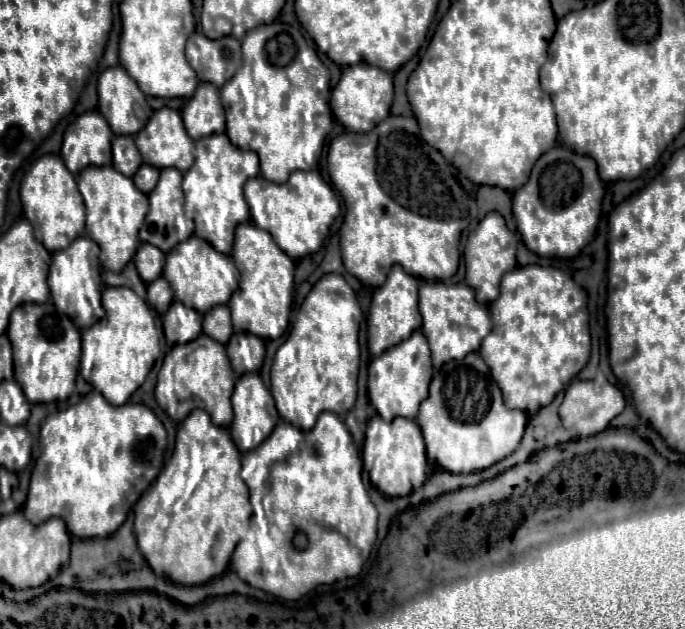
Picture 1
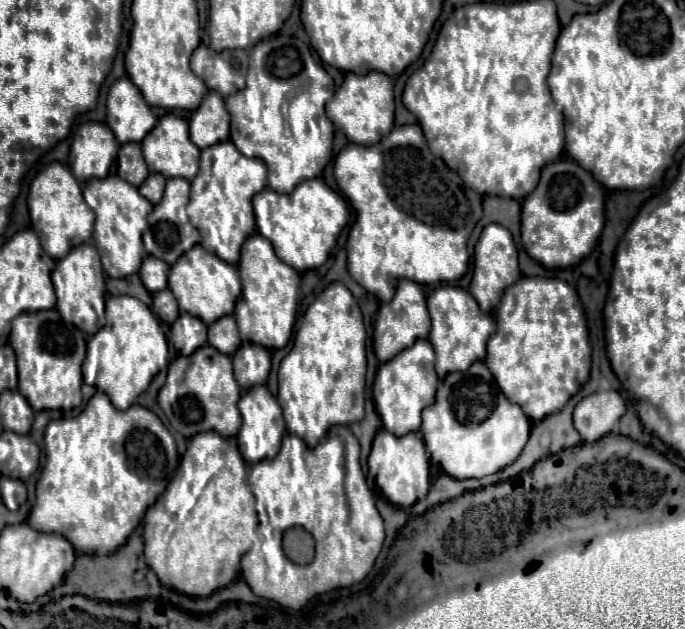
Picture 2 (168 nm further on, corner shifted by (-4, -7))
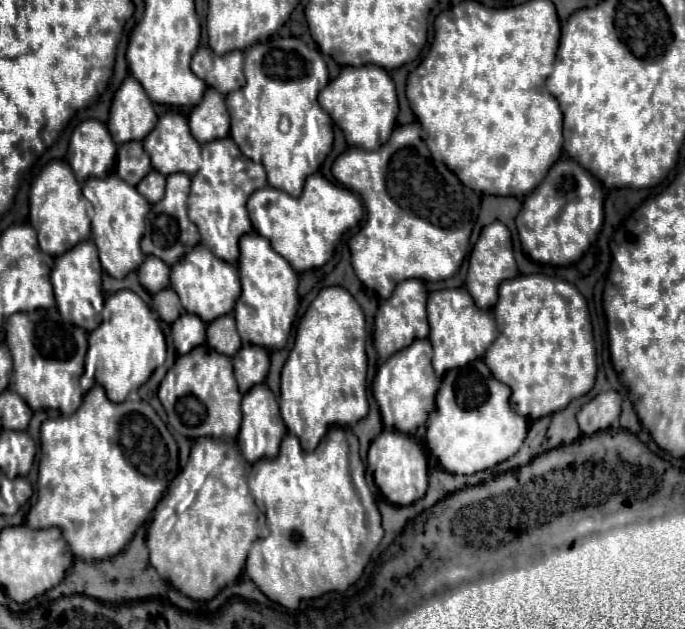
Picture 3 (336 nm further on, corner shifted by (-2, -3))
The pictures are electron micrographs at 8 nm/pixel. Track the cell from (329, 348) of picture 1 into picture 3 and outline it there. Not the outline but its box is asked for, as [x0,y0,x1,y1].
[280,287,368,451]

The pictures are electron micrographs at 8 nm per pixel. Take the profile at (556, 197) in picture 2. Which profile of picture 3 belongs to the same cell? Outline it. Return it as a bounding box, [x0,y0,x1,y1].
[516,159,604,267]

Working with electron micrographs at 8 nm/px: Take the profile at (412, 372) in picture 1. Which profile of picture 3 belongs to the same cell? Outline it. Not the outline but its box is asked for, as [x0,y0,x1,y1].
[372,339,440,433]

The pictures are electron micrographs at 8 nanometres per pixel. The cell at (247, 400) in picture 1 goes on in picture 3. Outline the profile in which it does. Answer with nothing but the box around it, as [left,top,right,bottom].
[238,383,286,463]

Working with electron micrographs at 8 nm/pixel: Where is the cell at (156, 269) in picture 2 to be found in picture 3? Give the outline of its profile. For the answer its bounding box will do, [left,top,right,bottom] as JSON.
[138,255,170,295]

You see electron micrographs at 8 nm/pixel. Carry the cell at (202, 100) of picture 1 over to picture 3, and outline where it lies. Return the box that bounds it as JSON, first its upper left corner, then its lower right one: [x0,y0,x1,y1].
[190,89,230,143]

